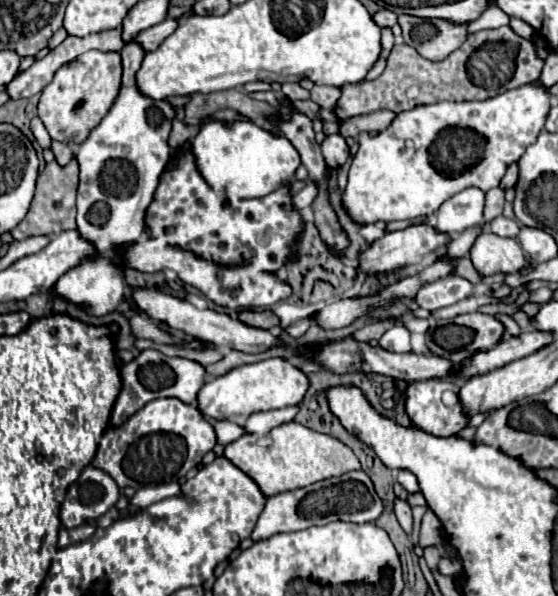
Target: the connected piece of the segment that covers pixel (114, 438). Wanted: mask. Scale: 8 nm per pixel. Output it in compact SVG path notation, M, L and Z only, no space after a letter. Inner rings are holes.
M158 398L132 414L124 424L106 430L92 466L110 474L120 488L156 486L186 478L214 444L214 428L196 406L184 404L178 398ZM150 436L154 436L154 440L146 440Z

